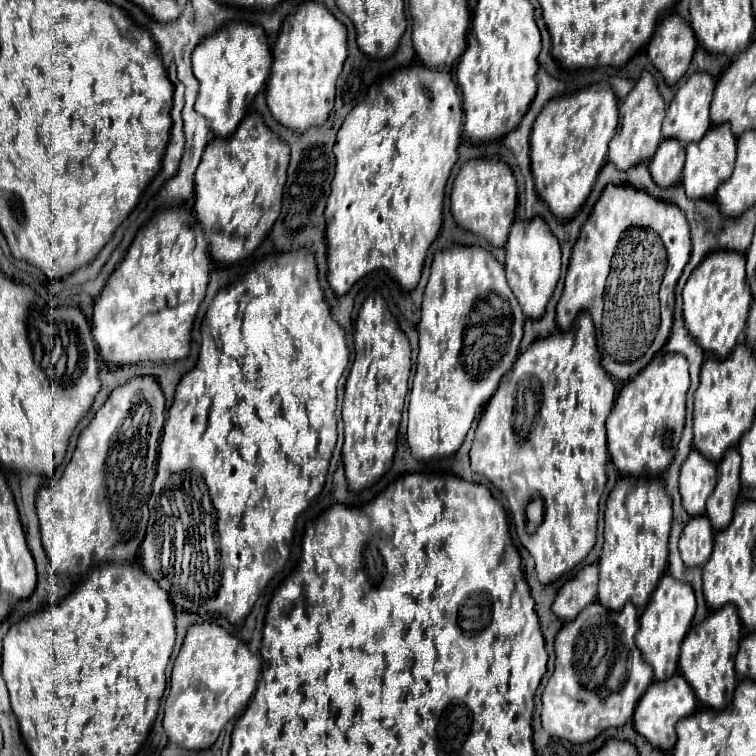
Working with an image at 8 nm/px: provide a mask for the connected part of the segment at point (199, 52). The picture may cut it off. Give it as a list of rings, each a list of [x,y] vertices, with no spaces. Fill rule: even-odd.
[[[230,22],[218,32],[206,36],[192,52],[194,76],[200,82],[196,112],[202,114],[216,136],[228,136],[236,130],[240,118],[248,112],[254,96],[266,84],[272,54],[266,34],[260,26],[248,22]]]

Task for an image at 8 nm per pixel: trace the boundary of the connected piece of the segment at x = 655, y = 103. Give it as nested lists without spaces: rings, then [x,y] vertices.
[[[648,70],[642,72],[636,86],[628,92],[628,96],[620,102],[620,124],[616,136],[608,148],[608,160],[618,170],[628,170],[628,166],[636,166],[636,162],[648,162],[656,148],[662,142],[662,120],[666,116],[666,102],[658,92],[658,86]]]

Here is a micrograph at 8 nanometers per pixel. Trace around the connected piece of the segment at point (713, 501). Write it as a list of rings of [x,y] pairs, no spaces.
[[[726,450],[718,464],[718,482],[706,502],[706,514],[714,530],[724,530],[732,520],[732,510],[740,494],[740,452]]]

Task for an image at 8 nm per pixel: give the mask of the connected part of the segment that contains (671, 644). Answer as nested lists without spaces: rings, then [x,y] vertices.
[[[668,572],[660,578],[648,606],[644,608],[640,616],[640,634],[636,636],[636,644],[640,650],[644,650],[644,658],[648,658],[656,680],[670,678],[678,670],[678,652],[680,642],[684,640],[684,634],[688,634],[692,618],[696,610],[696,598],[692,586],[688,586],[682,580],[672,578]]]

